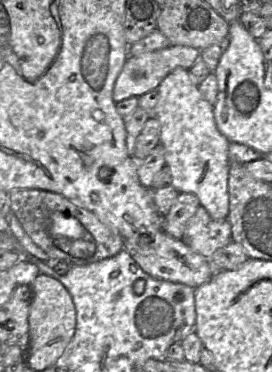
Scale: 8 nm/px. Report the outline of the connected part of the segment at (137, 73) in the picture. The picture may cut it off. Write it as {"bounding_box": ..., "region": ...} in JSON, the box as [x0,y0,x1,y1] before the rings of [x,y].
{"bounding_box":[113,45,201,103],"region":[[[171,45],[165,49],[147,52],[137,56],[128,56],[122,71],[115,81],[113,100],[115,103],[118,103],[130,97],[140,97],[151,90],[157,89],[163,79],[174,69],[182,67],[189,70],[200,58],[201,50],[181,45]]]}

